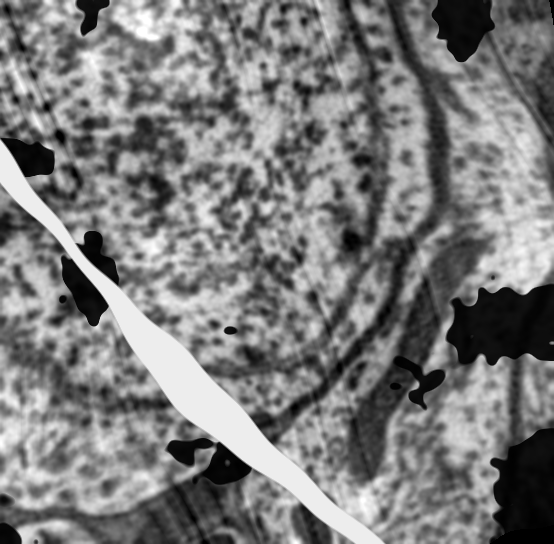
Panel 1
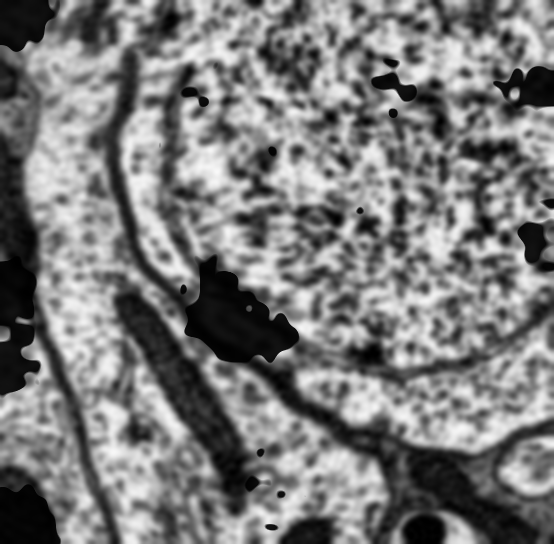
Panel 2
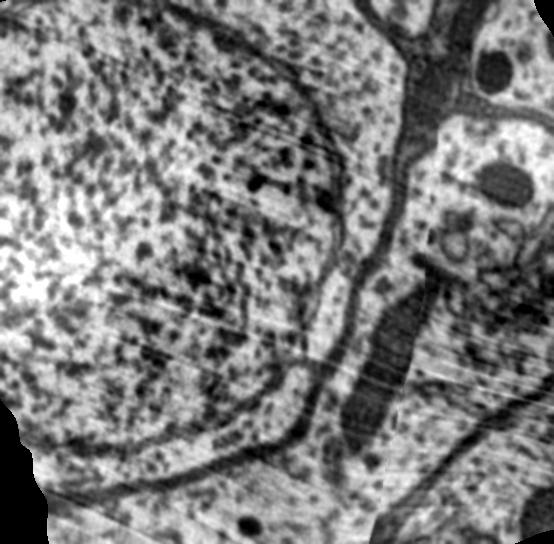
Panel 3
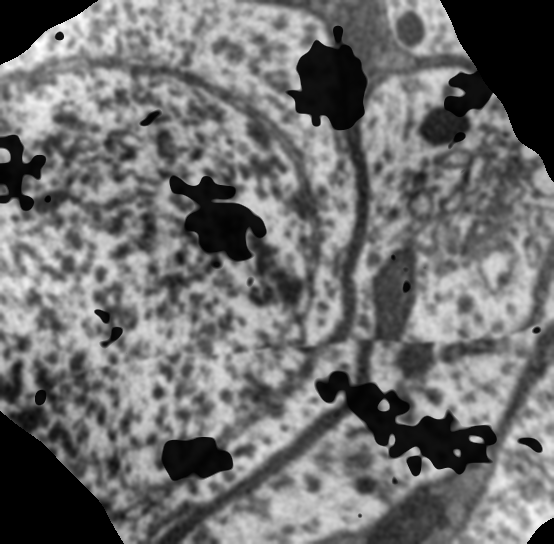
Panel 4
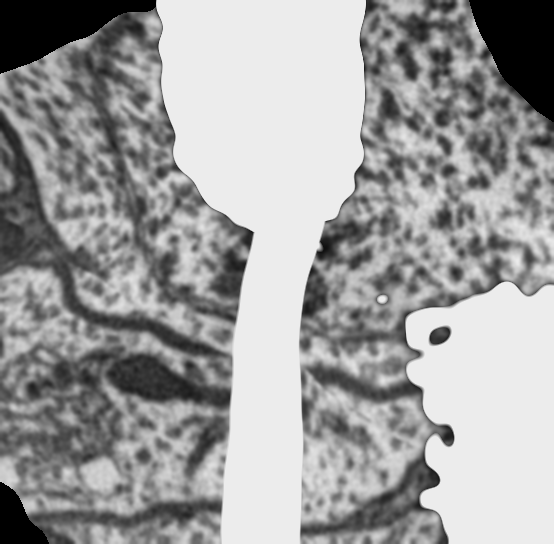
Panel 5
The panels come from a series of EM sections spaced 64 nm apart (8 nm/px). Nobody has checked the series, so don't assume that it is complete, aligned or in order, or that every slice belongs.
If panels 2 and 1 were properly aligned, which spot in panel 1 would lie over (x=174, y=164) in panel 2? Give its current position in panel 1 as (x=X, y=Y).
(x=364, y=112)

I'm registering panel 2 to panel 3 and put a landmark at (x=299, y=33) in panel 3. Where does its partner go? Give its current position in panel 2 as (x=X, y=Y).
(x=527, y=367)

